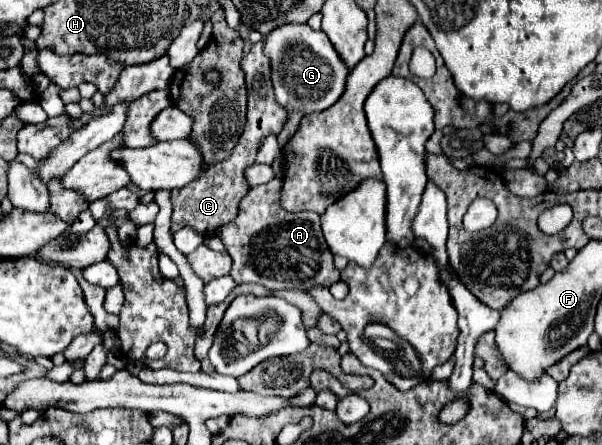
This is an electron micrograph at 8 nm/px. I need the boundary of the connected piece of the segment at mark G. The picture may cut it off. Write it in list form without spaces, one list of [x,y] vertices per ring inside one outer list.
[[[284,24],[284,26],[278,26],[276,30],[272,30],[270,34],[266,34],[264,36],[264,54],[268,54],[268,60],[272,62],[272,86],[274,86],[276,102],[288,112],[288,120],[286,120],[282,132],[278,134],[280,148],[284,148],[288,144],[288,138],[292,138],[296,134],[304,116],[308,116],[310,112],[322,112],[322,110],[330,108],[342,96],[344,82],[346,82],[346,76],[350,70],[344,66],[344,62],[340,60],[340,56],[328,42],[328,36],[324,32],[314,32],[308,24]]]

